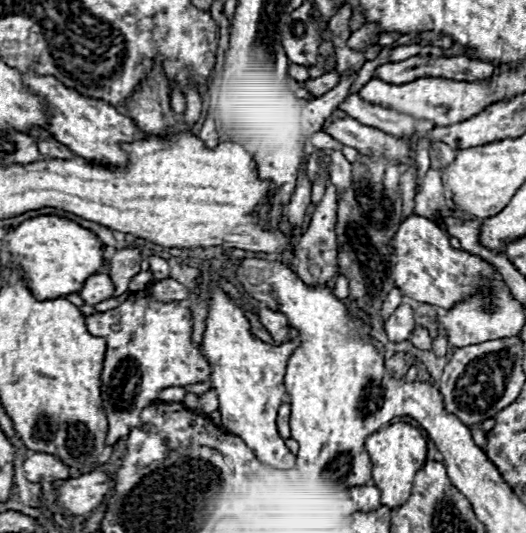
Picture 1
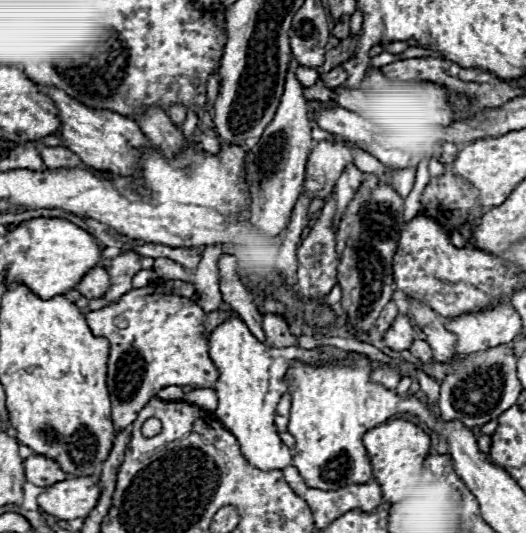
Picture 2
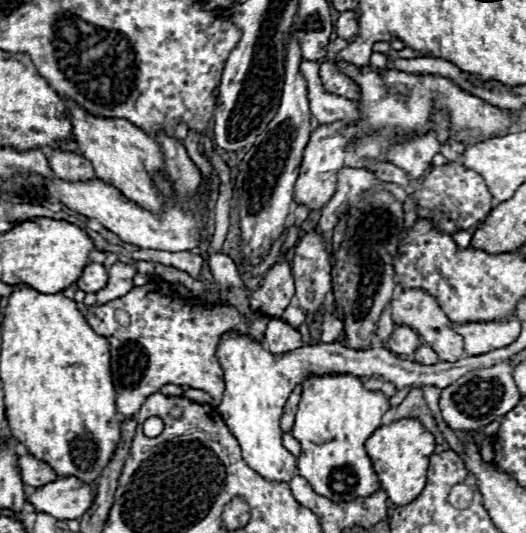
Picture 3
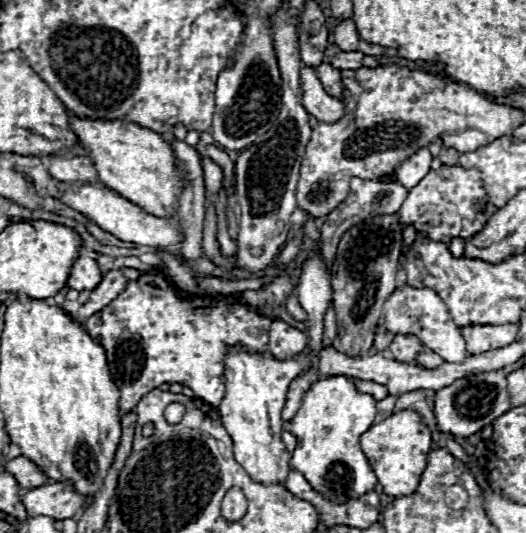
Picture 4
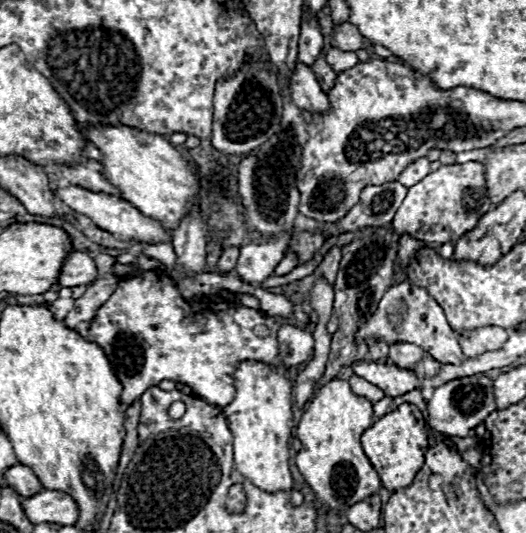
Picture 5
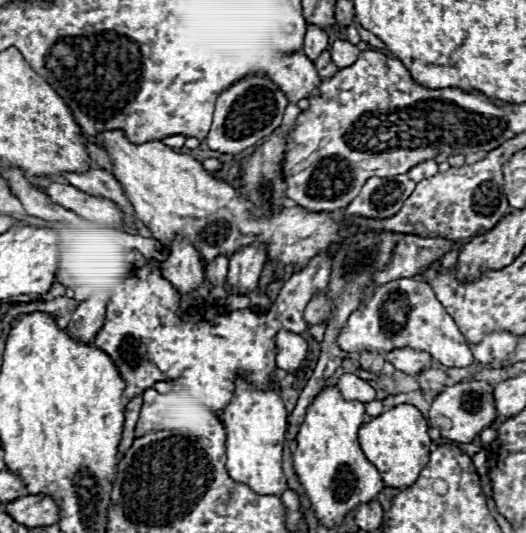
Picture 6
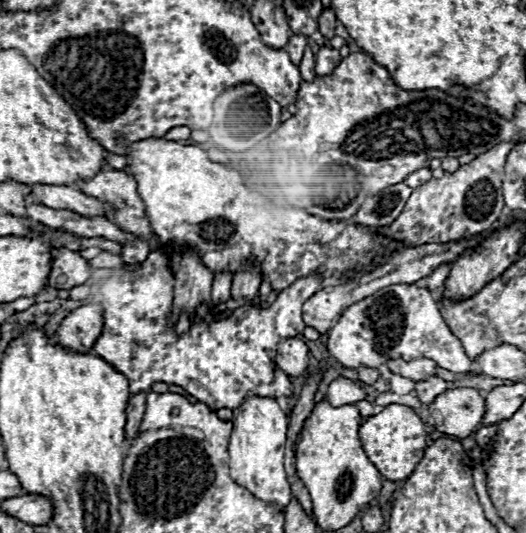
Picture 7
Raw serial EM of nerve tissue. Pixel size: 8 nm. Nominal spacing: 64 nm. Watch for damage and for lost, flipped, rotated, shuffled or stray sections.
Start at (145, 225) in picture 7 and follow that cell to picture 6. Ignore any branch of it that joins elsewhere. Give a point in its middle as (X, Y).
(101, 183)

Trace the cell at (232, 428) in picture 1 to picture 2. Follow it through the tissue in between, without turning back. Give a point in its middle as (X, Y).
(252, 380)

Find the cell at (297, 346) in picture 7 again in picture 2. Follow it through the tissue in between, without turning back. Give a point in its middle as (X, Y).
(277, 329)

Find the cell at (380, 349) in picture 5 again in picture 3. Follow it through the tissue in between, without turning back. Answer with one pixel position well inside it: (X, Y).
(386, 326)

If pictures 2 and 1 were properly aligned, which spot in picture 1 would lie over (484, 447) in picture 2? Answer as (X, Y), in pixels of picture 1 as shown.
(479, 449)

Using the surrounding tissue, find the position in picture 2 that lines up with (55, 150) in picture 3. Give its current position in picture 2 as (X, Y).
(50, 149)

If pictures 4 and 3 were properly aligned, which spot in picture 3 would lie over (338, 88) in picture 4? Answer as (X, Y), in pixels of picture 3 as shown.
(339, 81)

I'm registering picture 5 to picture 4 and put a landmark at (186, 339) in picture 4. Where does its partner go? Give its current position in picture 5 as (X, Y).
(189, 338)

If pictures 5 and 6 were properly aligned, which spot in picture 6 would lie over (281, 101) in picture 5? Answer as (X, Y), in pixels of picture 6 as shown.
(283, 96)

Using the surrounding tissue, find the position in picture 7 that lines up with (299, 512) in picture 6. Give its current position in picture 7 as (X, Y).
(303, 512)

